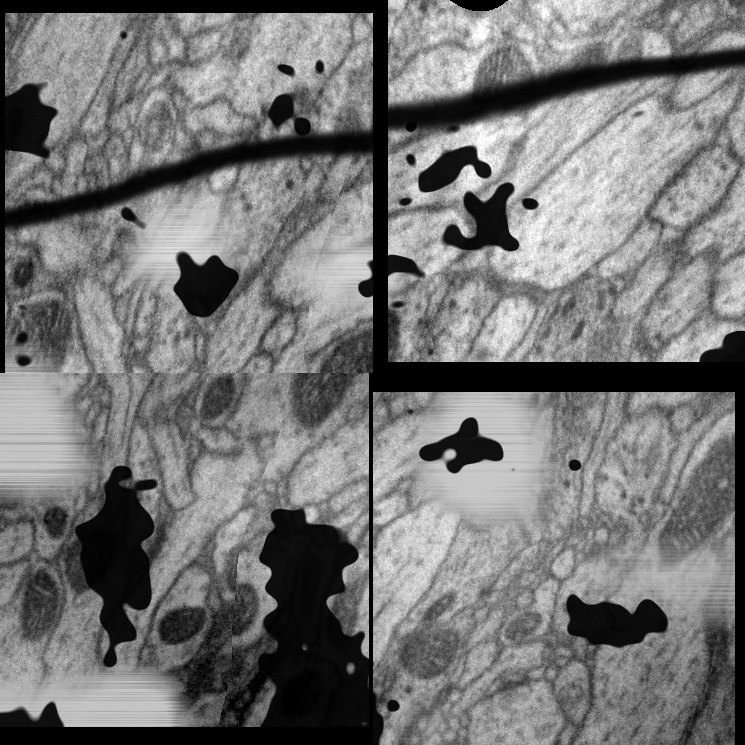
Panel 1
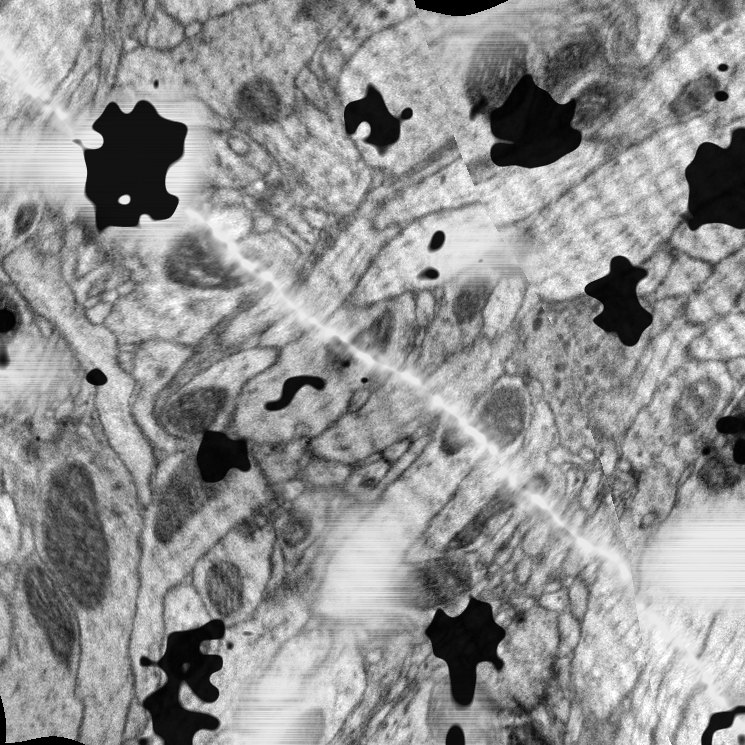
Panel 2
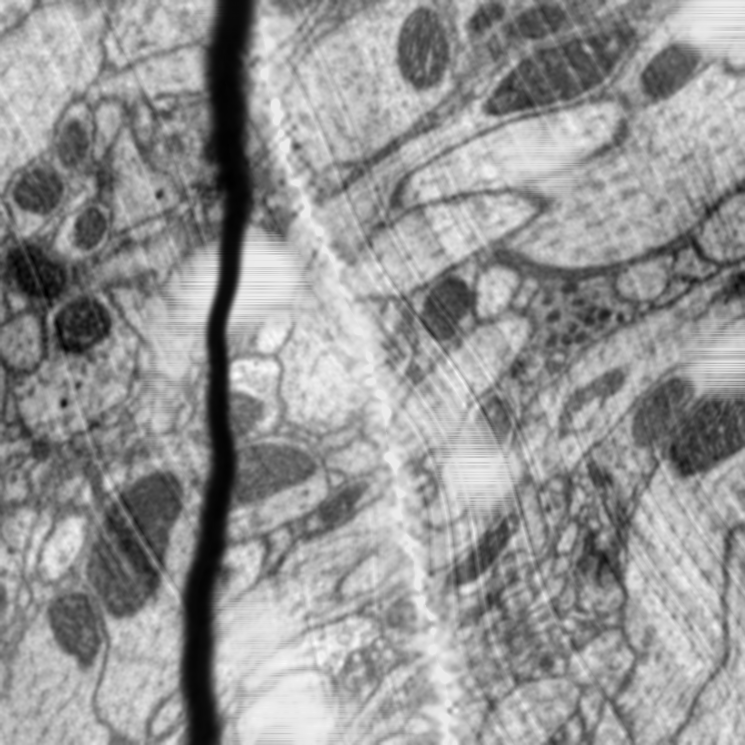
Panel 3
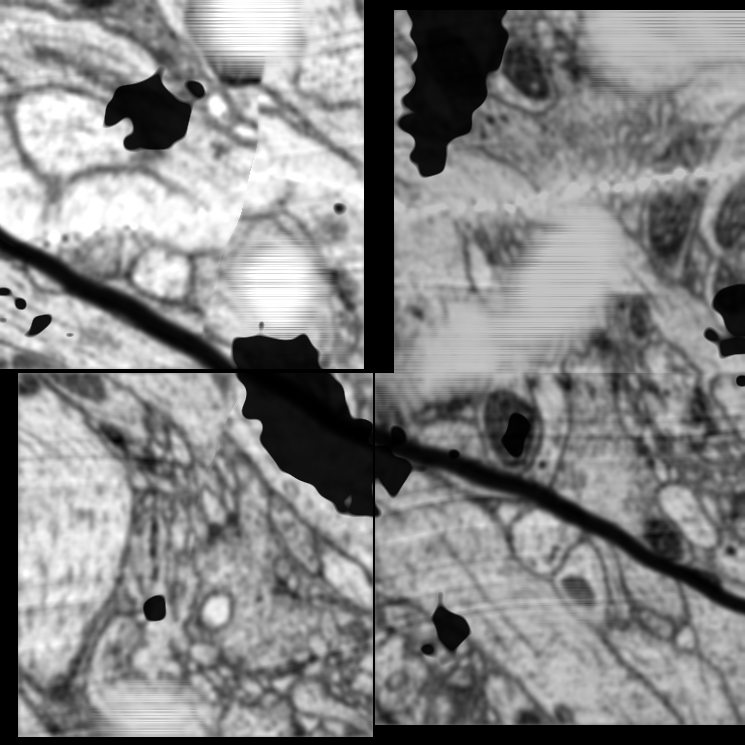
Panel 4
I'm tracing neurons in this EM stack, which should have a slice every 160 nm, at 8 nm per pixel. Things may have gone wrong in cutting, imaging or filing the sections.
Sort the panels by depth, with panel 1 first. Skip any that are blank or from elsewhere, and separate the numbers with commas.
1, 2, 3, 4

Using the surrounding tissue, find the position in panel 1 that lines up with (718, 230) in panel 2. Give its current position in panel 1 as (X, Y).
(716, 199)

